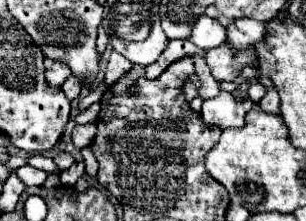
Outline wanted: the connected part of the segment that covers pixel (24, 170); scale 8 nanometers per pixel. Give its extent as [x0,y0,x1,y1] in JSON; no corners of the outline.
[17,165,47,185]

